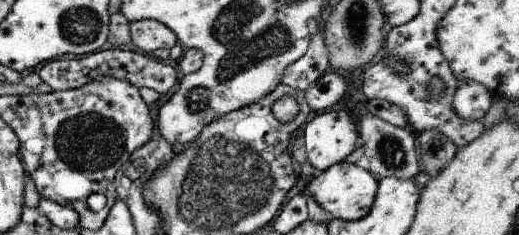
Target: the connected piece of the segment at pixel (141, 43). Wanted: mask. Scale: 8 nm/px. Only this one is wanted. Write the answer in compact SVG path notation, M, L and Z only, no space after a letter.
M145 19L129 24L131 42L142 52L154 52L157 49L172 49L179 44L176 34L156 20Z

